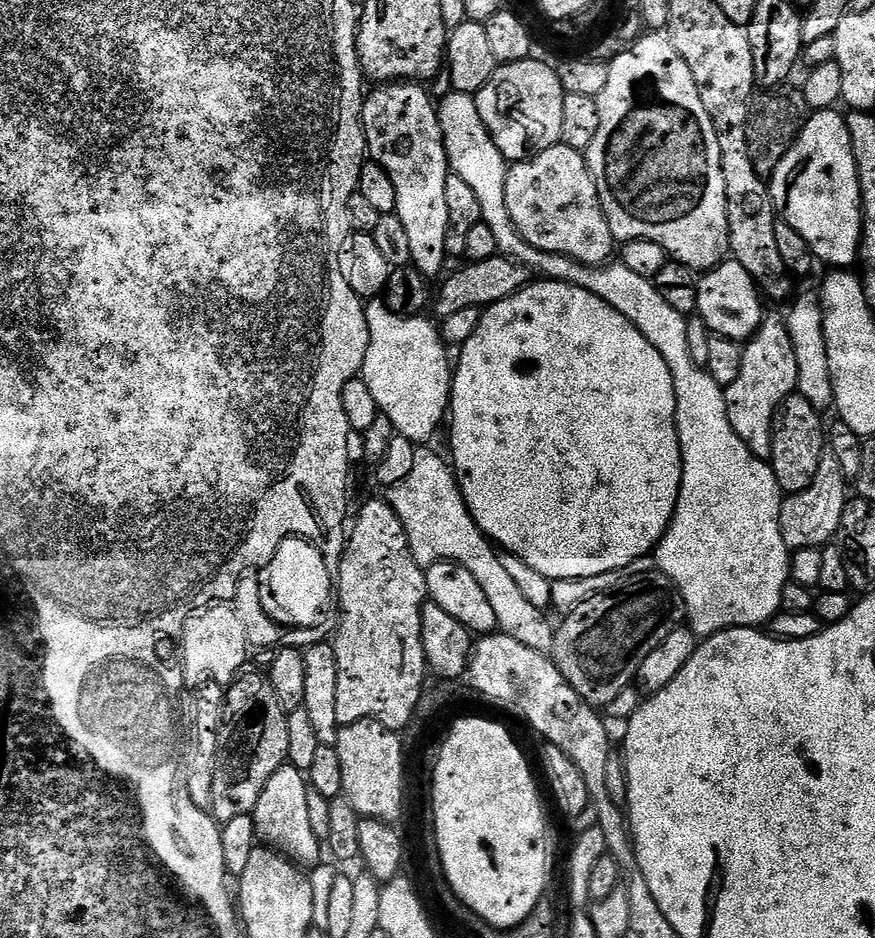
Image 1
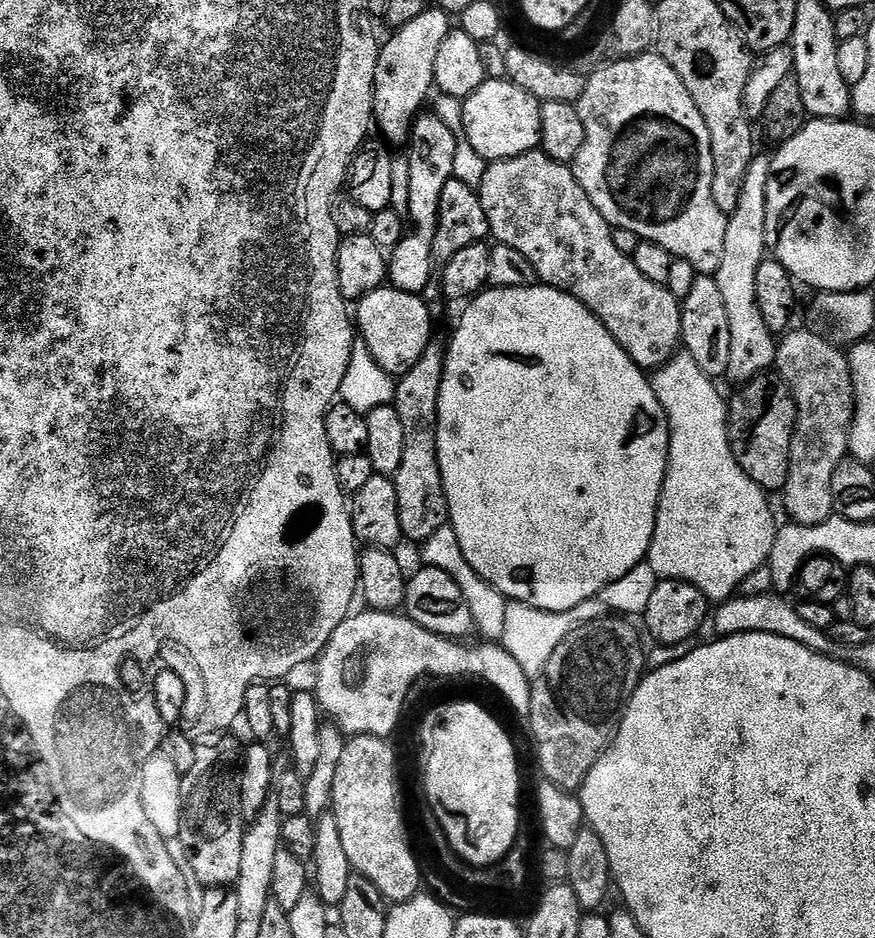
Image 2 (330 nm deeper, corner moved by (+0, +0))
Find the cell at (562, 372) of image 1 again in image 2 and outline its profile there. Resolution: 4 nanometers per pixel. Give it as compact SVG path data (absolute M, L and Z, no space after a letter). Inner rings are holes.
M535 282L520 285L517 288L489 287L478 296L472 297L467 301L464 313L460 316L460 321L456 324L456 333L452 336L452 341L447 341L446 355L444 357L444 377L440 387L440 397L438 398L438 426L436 427L436 453L438 454L438 466L442 474L444 483L444 493L448 503L448 519L457 535L458 546L463 563L468 563L488 585L496 592L503 595L509 601L529 604L532 608L537 608L543 612L565 612L574 610L584 600L594 600L599 597L600 592L604 591L611 583L618 582L620 578L626 576L639 564L645 563L650 542L654 538L654 526L656 525L656 515L660 505L660 495L664 479L668 473L668 419L662 410L662 406L656 397L656 391L652 388L652 381L646 375L645 369L638 367L618 346L618 342L613 338L612 332L589 310L586 305L578 298L574 298L569 292L563 292L561 288L554 288L551 284Z

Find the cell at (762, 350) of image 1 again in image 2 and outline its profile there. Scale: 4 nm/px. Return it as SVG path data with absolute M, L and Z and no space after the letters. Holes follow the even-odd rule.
M757 154L752 157L750 170L746 170L746 182L742 182L742 194L738 194L738 206L728 216L726 226L726 247L722 249L722 262L714 273L718 282L718 290L722 290L722 299L726 302L726 314L730 318L730 366L727 379L739 386L753 380L755 376L763 376L775 365L777 337L766 326L766 318L762 310L758 310L758 266L766 259L768 239L766 238L766 186L770 182L771 159Z

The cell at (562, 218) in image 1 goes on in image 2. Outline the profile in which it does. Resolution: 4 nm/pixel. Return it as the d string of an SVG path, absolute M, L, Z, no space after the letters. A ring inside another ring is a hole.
M544 151L527 152L509 160L489 163L478 186L482 210L486 210L488 231L499 243L521 251L530 260L537 277L543 283L551 284L569 292L582 301L598 319L609 328L612 336L630 354L635 364L645 370L661 368L681 347L682 314L681 301L670 294L667 286L650 282L634 266L631 256L622 254L614 246L613 228L606 218L598 214L594 202L582 190L576 180L575 171L567 164L560 164Z

